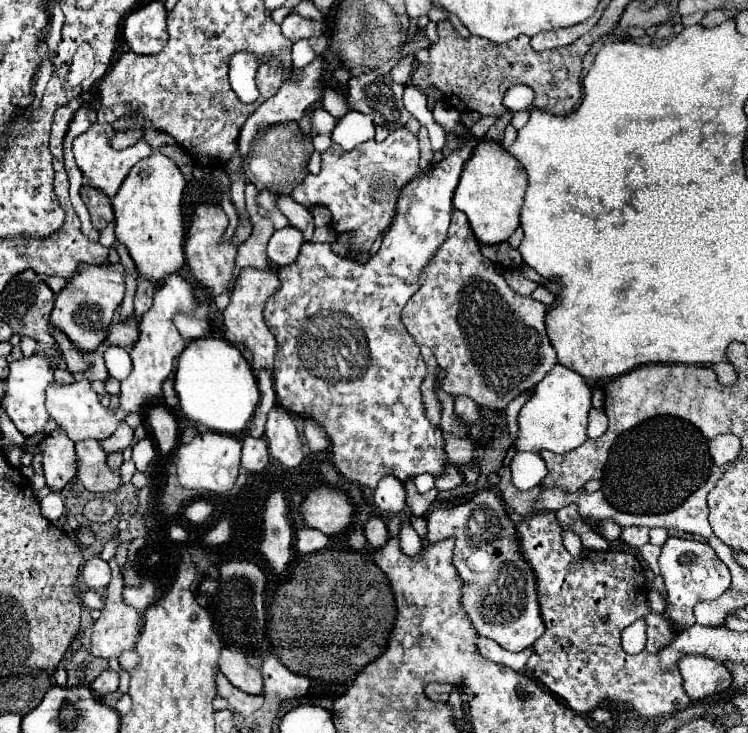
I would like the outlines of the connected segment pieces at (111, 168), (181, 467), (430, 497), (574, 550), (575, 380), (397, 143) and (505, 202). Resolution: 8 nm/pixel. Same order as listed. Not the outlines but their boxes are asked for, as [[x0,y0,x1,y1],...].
[[74,123,152,197],[176,431,242,493],[406,479,438,515],[564,531,582,555],[516,363,592,453],[292,127,420,251],[454,137,526,245]]

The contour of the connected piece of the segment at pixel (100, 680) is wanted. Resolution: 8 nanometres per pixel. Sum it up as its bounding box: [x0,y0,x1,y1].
[90,669,120,695]

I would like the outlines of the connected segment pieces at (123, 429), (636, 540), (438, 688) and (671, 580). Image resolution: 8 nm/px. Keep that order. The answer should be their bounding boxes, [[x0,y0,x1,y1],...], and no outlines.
[[100,421,134,455],[620,527,650,547],[425,683,454,701],[660,537,732,635]]

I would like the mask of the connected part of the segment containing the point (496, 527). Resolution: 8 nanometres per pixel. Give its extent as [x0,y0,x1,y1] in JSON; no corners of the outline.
[428,489,544,651]

